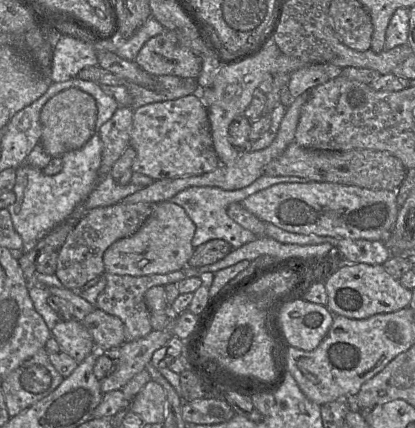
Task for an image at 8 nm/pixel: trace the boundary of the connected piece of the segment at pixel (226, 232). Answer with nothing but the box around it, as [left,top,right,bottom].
[170,174,312,249]

